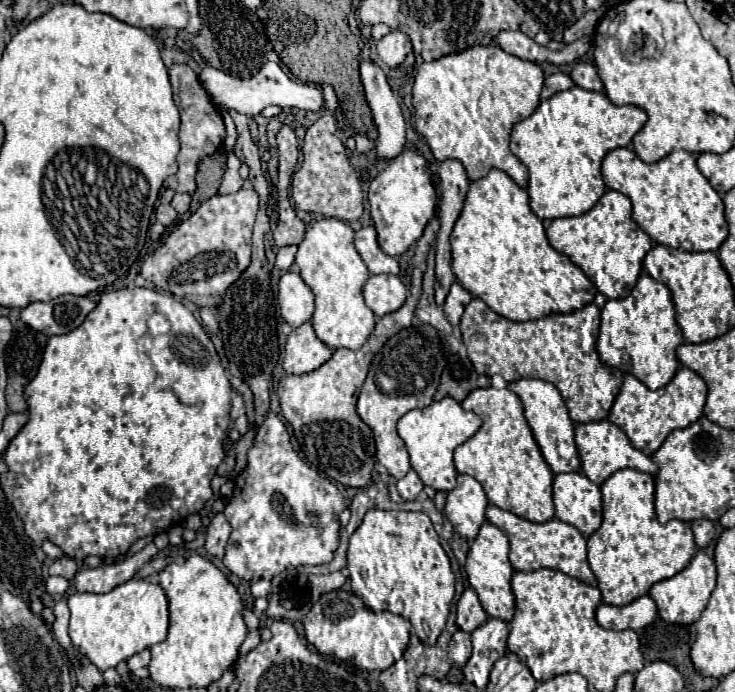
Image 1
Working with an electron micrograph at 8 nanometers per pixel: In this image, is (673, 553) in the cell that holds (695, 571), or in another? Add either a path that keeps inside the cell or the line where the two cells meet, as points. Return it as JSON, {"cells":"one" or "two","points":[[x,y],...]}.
{"cells":"two","points":[[649,593],[650,588],[656,582],[672,578],[672,576],[684,570],[700,550]]}

